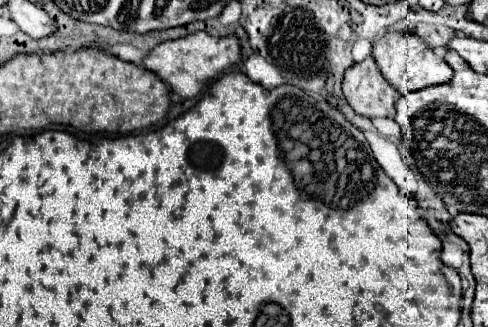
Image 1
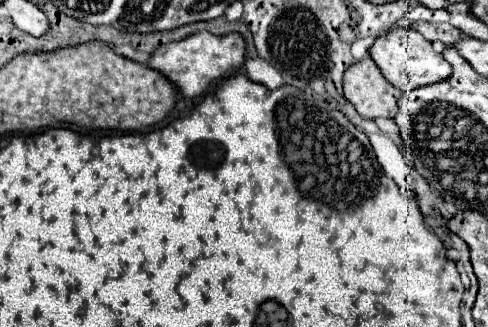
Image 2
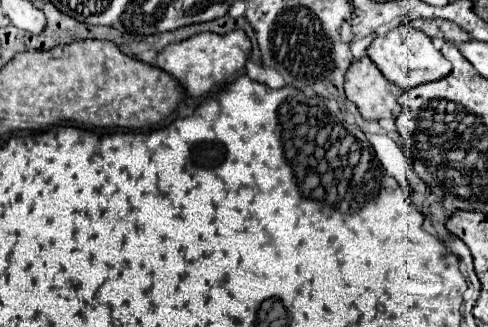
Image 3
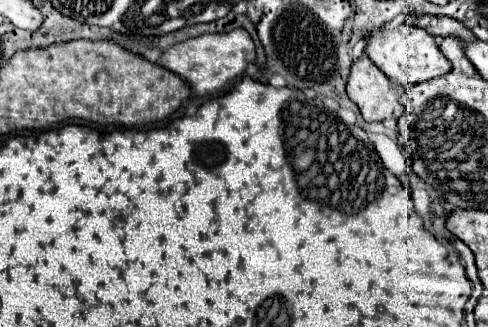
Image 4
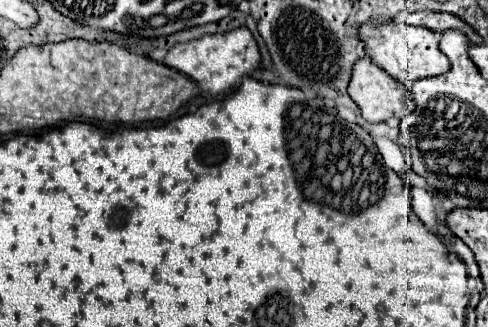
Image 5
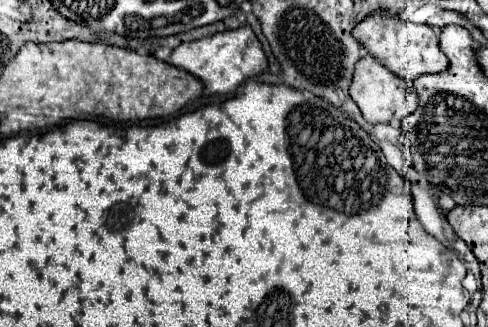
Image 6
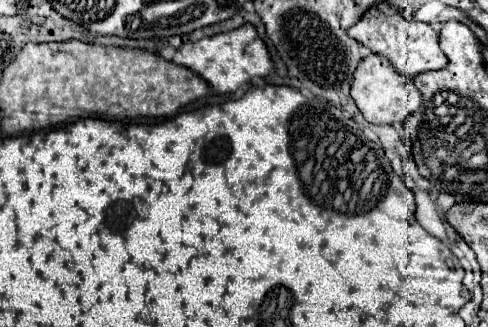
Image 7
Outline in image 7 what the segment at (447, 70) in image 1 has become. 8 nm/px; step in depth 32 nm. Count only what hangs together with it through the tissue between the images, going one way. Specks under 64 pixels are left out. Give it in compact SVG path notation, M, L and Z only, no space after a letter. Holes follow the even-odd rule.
M378 4L370 8L362 16L362 20L348 30L348 34L370 48L374 54L386 58L402 76L408 76L408 80L414 80L422 72L440 70L448 64L448 58L438 46L438 34L434 32L434 28L424 22L412 22L388 4Z

